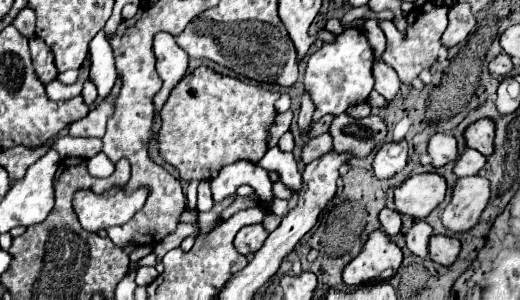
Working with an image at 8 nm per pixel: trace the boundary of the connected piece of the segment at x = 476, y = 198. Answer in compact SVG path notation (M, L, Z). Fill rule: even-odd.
M482 176L458 178L452 198L442 212L442 224L452 232L468 232L478 224L482 210L490 198L490 182Z

